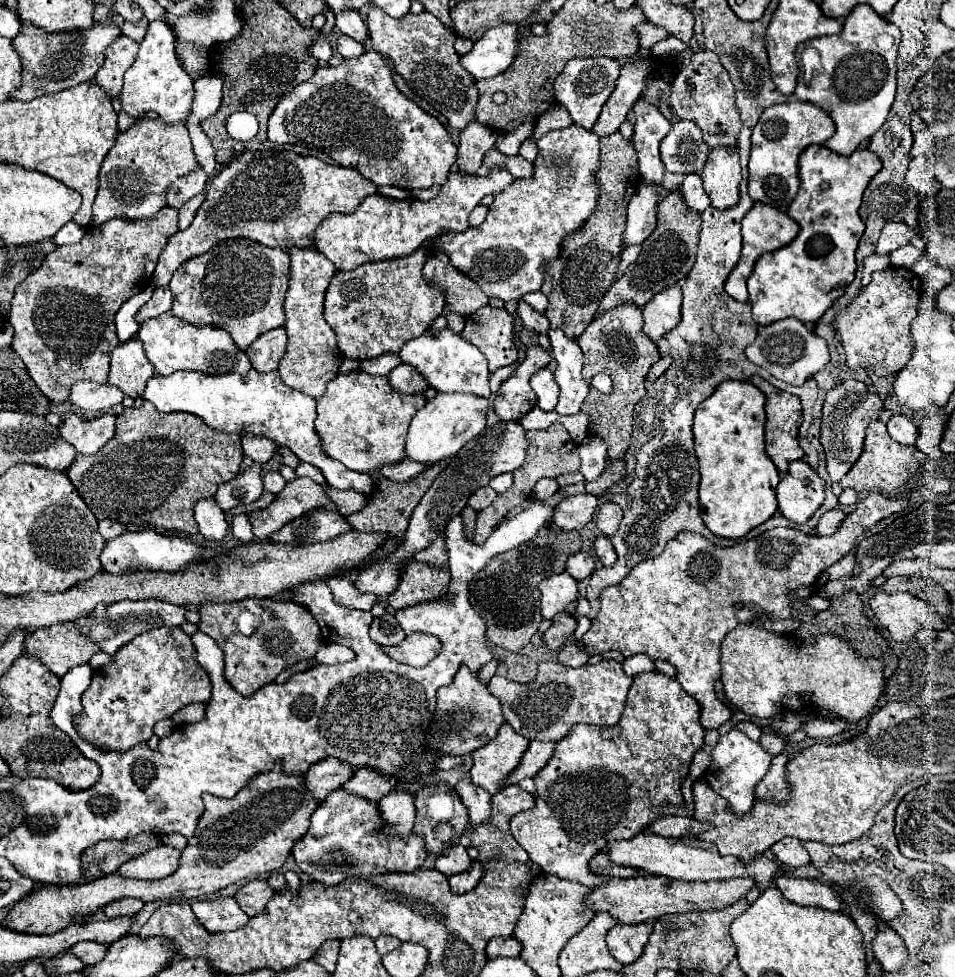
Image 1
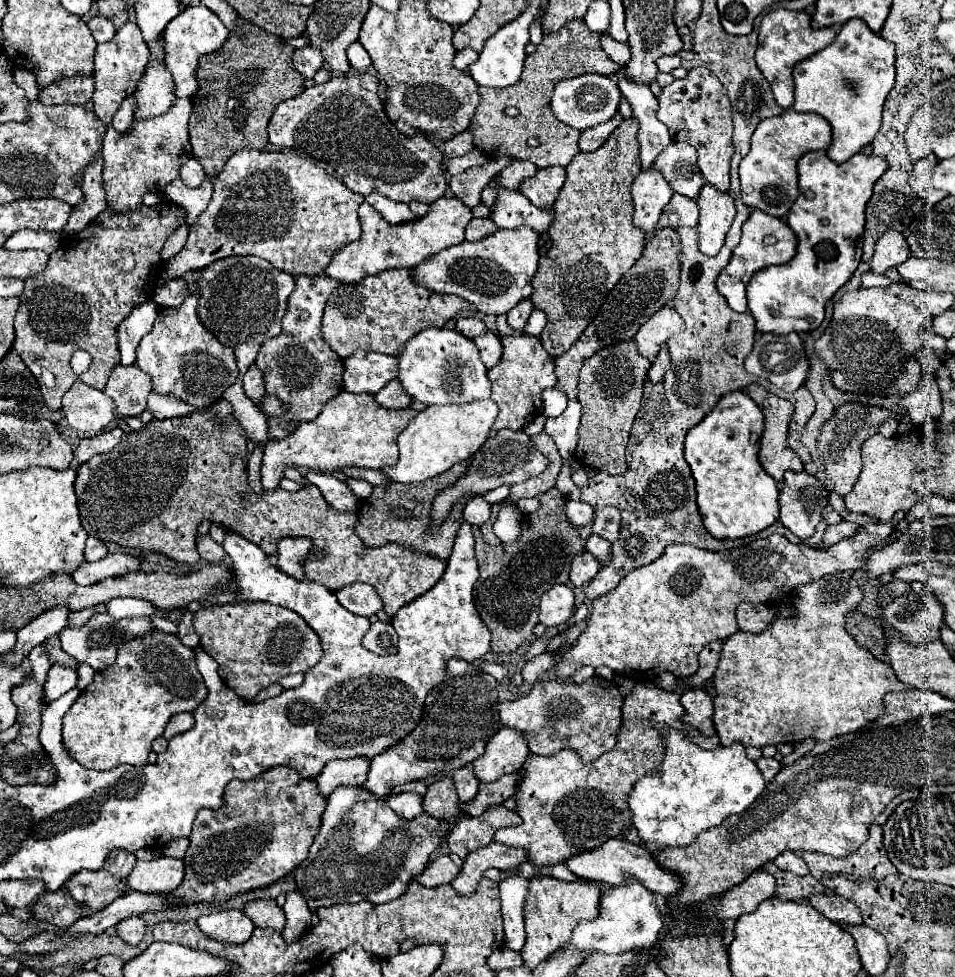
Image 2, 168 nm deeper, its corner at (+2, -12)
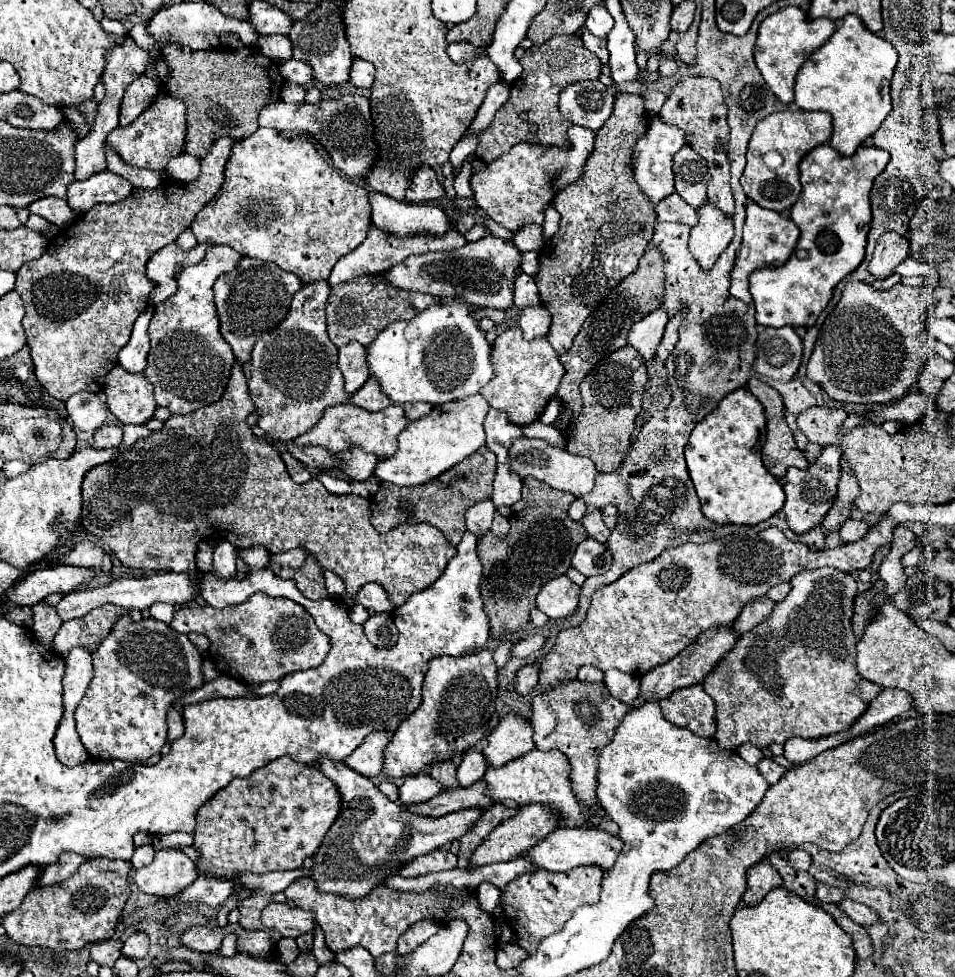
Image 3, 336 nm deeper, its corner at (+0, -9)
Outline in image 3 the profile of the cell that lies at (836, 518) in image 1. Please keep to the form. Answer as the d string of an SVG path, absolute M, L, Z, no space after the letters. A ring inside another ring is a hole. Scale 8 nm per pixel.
M848 520L844 526L842 526L842 530L840 530L840 538L844 540L844 542L856 542L856 540L860 540L860 538L864 538L866 536L866 532L870 530L870 526L866 524L866 522L862 522L862 520Z

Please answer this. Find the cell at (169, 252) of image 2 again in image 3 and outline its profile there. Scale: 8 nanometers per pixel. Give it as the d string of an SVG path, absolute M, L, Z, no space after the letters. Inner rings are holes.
M211 241L197 244L190 250L182 250L176 242L158 250L146 264L146 276L154 284L154 290L148 296L148 304L156 306L170 298L176 290L176 278L182 268L201 262L206 254L206 249L212 246Z

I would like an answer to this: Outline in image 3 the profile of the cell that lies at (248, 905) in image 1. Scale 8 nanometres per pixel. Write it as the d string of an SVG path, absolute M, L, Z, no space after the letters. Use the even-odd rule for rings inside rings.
M270 902L262 910L262 924L268 930L280 932L284 938L298 938L316 930L316 918L302 908L290 908L288 904Z

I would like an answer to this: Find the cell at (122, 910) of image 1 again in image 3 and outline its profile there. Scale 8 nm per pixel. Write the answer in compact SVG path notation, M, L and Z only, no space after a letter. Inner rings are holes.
M134 932L122 946L122 956L126 958L144 958L148 956L148 934L146 932Z

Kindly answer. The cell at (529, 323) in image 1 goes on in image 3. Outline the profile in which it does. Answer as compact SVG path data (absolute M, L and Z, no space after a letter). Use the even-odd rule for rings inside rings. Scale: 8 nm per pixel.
M518 270L514 278L514 306L522 310L526 306L536 306L536 304L540 304L540 298L538 298L538 288L534 278Z

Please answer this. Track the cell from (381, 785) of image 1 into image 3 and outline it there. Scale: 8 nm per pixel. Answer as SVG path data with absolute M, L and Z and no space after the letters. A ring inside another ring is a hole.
M480 650L480 652L458 656L458 658L438 656L438 658L430 660L428 670L424 674L424 684L422 684L422 704L414 710L414 714L410 714L406 720L402 720L402 724L394 732L390 744L386 746L384 774L392 776L392 778L412 776L412 774L418 774L420 770L428 768L434 762L454 760L456 756L460 756L468 748L476 746L486 736L488 720L496 712L494 710L496 686L498 686L496 676L498 676L498 668L496 668L496 662L494 662L490 650Z

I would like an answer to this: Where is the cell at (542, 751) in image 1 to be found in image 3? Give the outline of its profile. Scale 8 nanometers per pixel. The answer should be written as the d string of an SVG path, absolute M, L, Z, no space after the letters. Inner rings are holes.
M476 782L468 788L454 788L454 790L442 790L438 796L434 796L428 802L422 804L410 804L410 806L402 806L404 810L408 810L410 814L418 814L418 816L428 816L428 818L440 818L464 808L490 808L494 802L484 796L484 782Z

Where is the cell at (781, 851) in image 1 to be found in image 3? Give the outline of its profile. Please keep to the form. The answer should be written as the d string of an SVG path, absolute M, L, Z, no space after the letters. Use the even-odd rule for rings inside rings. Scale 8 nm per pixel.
M800 848L790 850L788 860L790 860L792 868L796 868L796 870L808 870L808 868L810 868L810 864L812 864L810 854L808 854L808 852L804 852L804 850L800 850Z

